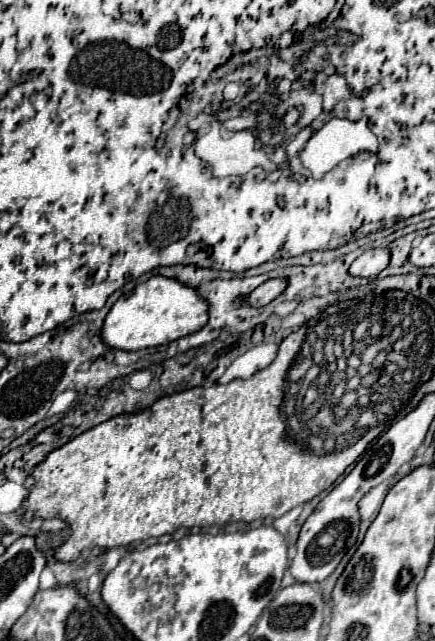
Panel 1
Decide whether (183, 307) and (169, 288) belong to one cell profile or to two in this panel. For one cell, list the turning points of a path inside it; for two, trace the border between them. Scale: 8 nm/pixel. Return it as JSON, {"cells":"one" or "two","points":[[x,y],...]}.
{"cells":"one","points":[[177,296]]}

